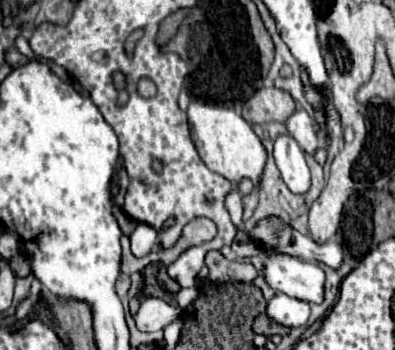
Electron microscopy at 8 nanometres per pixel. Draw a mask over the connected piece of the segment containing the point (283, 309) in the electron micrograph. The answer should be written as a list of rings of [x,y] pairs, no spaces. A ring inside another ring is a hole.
[[[276,293],[276,297],[272,301],[268,301],[268,305],[266,305],[266,313],[270,319],[274,319],[280,325],[302,327],[302,325],[306,325],[308,317],[310,317],[310,303]]]

